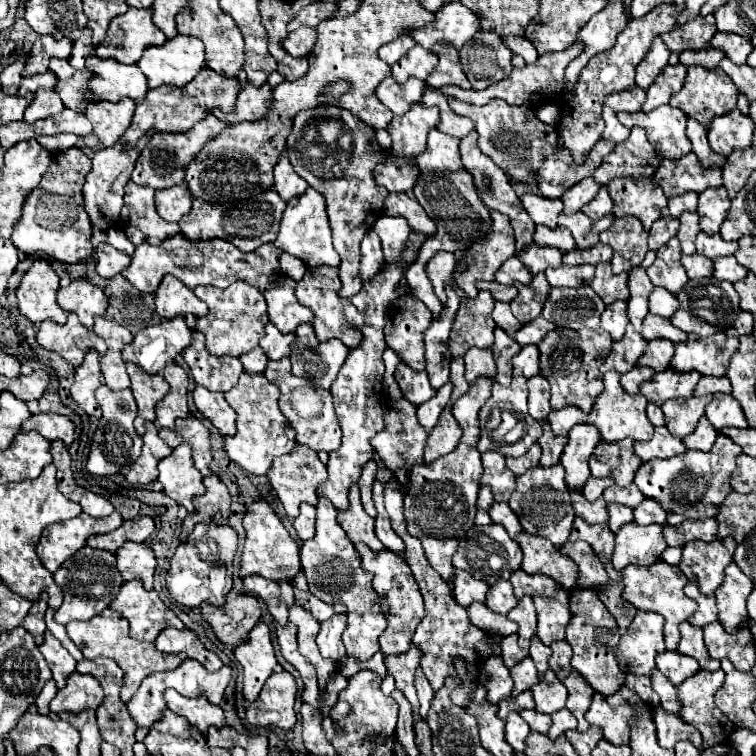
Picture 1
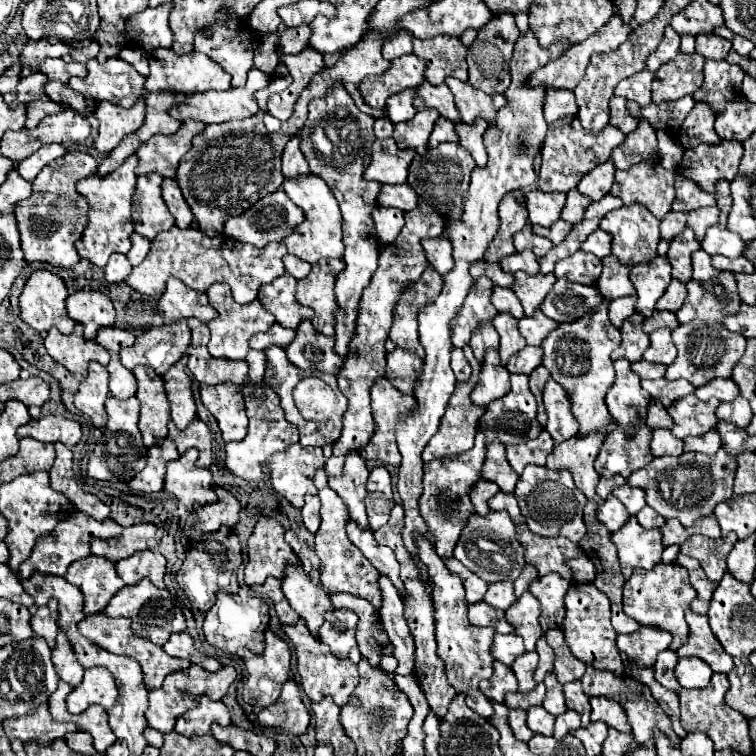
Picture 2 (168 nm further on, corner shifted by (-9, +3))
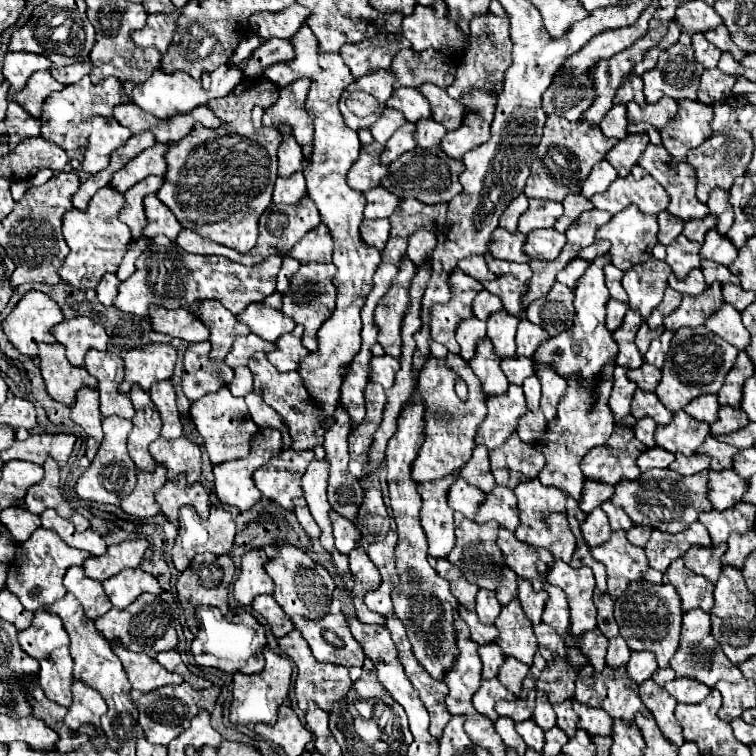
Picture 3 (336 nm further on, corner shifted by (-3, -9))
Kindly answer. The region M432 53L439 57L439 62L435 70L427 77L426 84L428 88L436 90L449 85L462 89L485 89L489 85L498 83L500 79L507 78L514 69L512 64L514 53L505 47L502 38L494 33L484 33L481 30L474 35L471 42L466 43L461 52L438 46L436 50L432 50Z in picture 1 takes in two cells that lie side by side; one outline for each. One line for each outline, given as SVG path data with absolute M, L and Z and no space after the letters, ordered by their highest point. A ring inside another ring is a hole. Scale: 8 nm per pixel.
M479 30L459 55L472 89L485 89L498 83L500 79L511 75L514 69L514 53L505 47L502 38L494 33Z
M438 46L436 50L432 50L432 53L439 57L439 62L436 64L435 70L426 79L428 88L439 90L440 87L449 85L458 86L462 89L471 88L458 51Z

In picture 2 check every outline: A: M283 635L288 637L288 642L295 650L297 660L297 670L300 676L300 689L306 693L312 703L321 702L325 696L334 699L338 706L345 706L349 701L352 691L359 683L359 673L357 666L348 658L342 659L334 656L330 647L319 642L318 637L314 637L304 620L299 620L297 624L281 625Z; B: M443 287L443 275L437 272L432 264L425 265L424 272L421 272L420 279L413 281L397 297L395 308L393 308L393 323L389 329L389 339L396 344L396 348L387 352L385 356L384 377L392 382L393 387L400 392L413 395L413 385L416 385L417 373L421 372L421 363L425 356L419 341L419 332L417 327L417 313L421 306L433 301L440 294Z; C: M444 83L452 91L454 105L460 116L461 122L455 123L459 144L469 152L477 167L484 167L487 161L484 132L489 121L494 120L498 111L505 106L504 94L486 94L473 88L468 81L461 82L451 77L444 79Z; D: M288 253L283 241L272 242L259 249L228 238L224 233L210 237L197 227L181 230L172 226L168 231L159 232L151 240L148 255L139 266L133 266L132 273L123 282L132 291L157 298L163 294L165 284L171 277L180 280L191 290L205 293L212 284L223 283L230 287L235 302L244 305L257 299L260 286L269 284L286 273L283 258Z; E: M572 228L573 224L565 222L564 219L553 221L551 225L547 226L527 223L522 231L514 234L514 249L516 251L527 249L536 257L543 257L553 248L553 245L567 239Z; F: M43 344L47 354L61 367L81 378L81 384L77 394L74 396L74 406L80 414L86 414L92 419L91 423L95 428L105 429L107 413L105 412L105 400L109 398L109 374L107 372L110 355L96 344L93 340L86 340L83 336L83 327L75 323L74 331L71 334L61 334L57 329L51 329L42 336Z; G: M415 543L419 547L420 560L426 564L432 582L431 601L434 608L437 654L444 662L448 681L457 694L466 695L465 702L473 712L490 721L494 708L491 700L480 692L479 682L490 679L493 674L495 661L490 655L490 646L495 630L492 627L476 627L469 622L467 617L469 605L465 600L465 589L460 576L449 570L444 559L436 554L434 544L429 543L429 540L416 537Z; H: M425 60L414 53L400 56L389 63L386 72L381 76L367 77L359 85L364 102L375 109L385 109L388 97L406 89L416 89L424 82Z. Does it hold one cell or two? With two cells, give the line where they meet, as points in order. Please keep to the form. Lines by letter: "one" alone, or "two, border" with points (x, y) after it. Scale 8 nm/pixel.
A: one
B: two, border (397, 347), (410, 349), (422, 358)
C: two, border (488, 121), (483, 117), (477, 116), (468, 123), (460, 122)
D: one
E: two, border (532, 225), (531, 229), (535, 233), (549, 239), (553, 244)
F: two, border (104, 367), (93, 360), (87, 366), (86, 374), (81, 378)
G: one
H: one

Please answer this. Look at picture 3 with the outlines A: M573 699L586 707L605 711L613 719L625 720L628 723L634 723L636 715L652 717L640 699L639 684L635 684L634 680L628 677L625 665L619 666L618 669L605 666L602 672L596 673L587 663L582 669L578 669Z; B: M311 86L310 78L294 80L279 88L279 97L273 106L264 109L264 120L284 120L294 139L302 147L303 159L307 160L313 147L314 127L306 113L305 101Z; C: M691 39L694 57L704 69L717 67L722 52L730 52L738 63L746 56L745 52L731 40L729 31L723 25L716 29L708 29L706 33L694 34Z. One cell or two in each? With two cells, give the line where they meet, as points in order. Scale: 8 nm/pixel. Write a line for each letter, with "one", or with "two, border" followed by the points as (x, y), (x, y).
A: one
B: one
C: two, border (704, 33), (703, 35), (721, 52)

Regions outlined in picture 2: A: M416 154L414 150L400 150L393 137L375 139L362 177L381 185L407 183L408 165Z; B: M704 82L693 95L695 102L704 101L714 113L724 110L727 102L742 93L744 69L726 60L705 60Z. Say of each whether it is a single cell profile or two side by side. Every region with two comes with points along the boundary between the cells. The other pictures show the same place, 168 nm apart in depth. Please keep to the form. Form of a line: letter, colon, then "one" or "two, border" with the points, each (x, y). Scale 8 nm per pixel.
A: one
B: one

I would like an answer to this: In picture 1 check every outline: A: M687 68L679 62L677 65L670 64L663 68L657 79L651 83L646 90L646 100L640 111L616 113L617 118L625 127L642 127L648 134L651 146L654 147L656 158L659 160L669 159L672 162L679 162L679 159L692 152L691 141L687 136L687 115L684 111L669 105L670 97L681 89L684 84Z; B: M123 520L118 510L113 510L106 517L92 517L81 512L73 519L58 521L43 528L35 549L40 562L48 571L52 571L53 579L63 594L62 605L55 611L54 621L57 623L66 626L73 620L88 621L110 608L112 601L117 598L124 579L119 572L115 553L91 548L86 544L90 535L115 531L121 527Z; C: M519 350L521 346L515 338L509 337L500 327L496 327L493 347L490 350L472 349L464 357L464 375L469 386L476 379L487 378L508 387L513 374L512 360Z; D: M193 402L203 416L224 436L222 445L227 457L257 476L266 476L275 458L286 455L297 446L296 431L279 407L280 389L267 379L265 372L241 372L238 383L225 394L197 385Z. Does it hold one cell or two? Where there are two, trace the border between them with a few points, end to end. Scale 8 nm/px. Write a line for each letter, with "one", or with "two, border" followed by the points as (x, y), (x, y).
A: two, border (668, 104), (659, 105), (653, 110), (646, 112), (640, 110)
B: two, border (85, 546), (79, 548), (52, 572)
C: two, border (490, 349), (495, 361), (496, 371), (494, 379), (496, 381)
D: two, border (224, 394), (224, 399), (236, 414), (235, 431), (224, 436)

